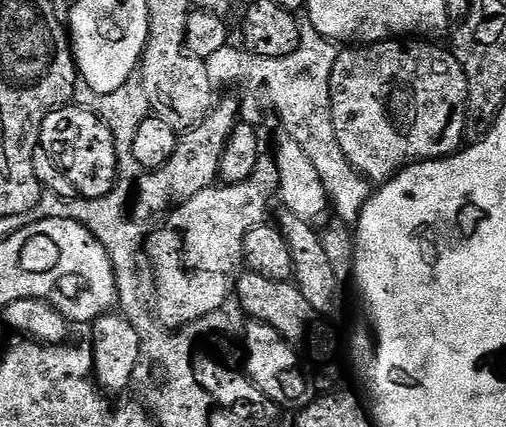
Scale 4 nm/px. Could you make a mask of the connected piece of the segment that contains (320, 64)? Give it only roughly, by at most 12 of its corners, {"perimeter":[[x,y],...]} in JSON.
{"perimeter":[[312,24],[275,61],[240,73],[306,151],[346,223],[374,189],[338,147],[330,87],[337,46]]}

